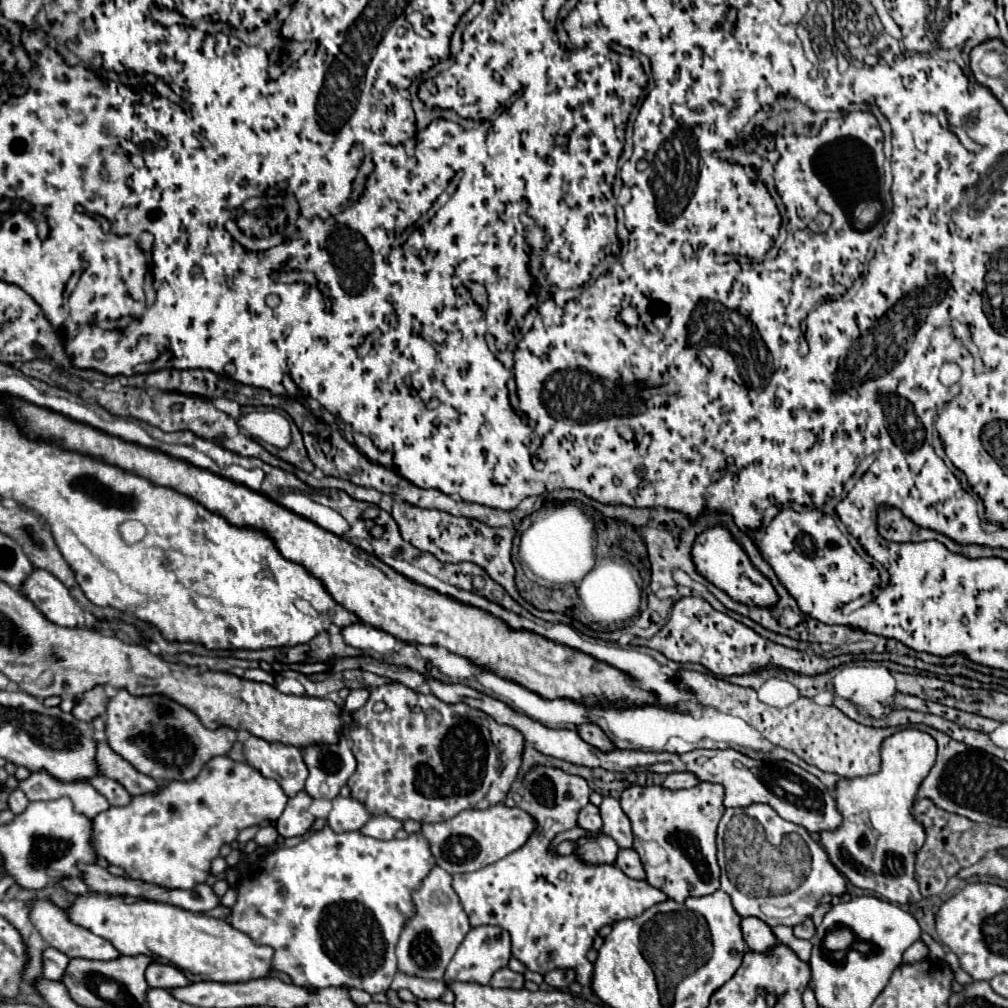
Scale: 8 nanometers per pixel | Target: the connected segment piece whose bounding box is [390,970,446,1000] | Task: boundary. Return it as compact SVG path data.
M396 972L394 980L392 980L392 986L394 990L400 990L400 988L408 988L416 998L428 998L428 1000L438 1000L444 990L446 990L446 984L442 980L426 980L426 978L418 978L418 976L410 976L410 974L404 974L404 972Z

